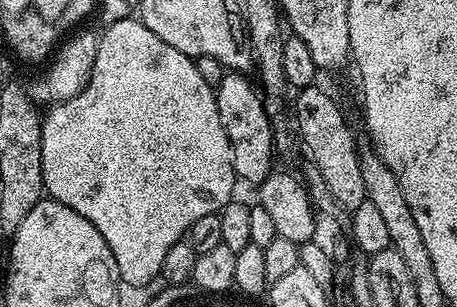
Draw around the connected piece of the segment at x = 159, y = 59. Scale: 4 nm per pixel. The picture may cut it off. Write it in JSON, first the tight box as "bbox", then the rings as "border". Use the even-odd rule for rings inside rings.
{"bbox":[40,16,238,286],"border":[[[131,16],[108,22],[106,28],[100,35],[97,60],[94,62],[93,74],[86,84],[85,90],[72,100],[65,103],[53,105],[42,118],[40,131],[42,132],[42,180],[49,199],[60,201],[67,208],[72,208],[78,212],[79,216],[86,216],[98,232],[102,232],[102,240],[114,252],[114,264],[118,264],[120,281],[129,284],[145,286],[146,283],[160,278],[162,260],[166,260],[166,252],[174,248],[187,235],[193,224],[202,220],[202,216],[219,214],[220,209],[230,201],[228,190],[238,186],[238,179],[234,172],[234,156],[228,148],[228,137],[226,128],[222,128],[222,120],[218,116],[218,104],[216,103],[216,92],[213,86],[206,84],[202,80],[195,61],[188,55],[178,52],[178,48],[173,48],[166,44],[166,40],[161,40],[159,36],[154,36],[150,28],[146,28],[139,17]]]}

